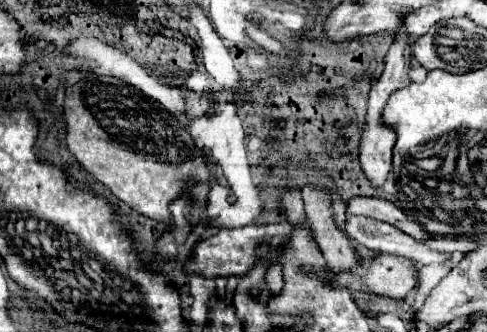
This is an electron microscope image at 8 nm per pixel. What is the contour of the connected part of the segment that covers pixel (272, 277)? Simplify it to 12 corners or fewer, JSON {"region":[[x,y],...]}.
{"region":[[272,264],[265,279],[269,296],[278,296],[284,284],[281,264]]}

